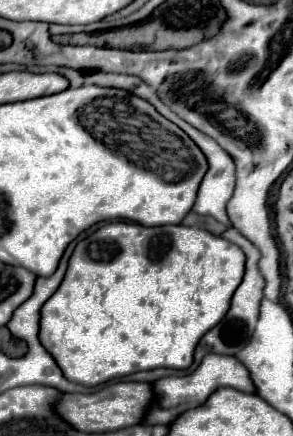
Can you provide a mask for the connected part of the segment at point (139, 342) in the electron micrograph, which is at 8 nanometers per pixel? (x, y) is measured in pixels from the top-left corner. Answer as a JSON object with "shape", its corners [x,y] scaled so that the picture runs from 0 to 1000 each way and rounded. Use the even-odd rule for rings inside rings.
{"shape":[[[369,511],[259,562],[212,654],[143,704],[137,787],[184,814],[225,869],[300,888],[491,846],[635,846],[655,837],[683,773],[785,709],[785,681],[826,644],[833,608],[840,589],[812,562],[683,521]]]}

